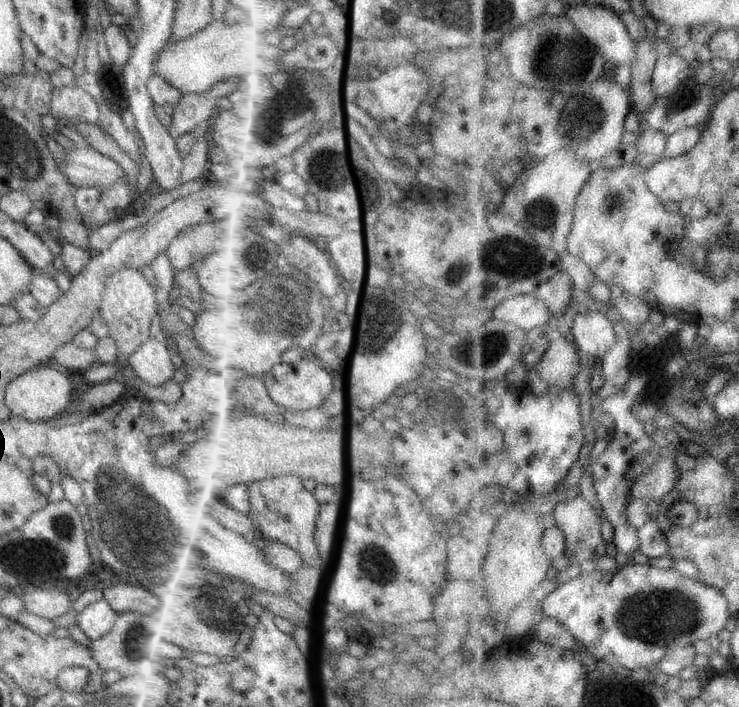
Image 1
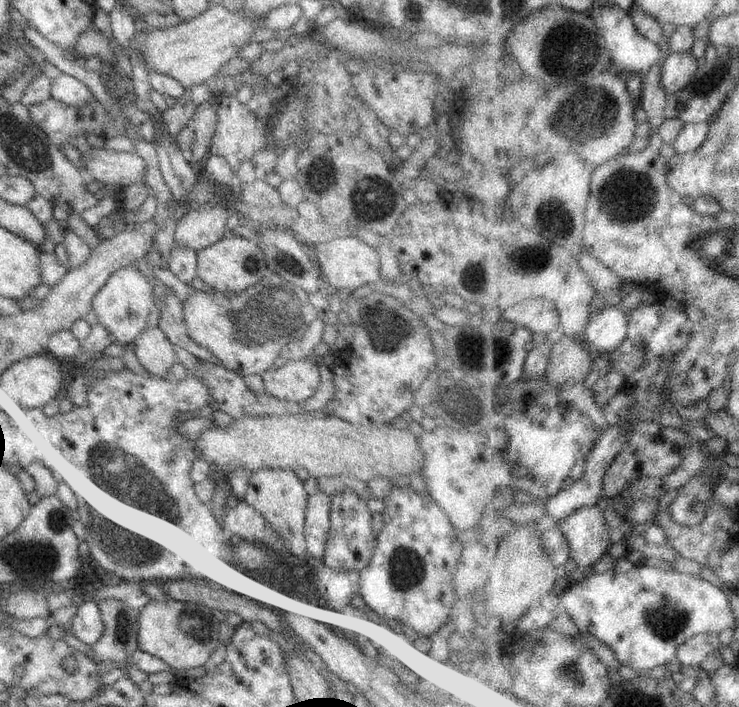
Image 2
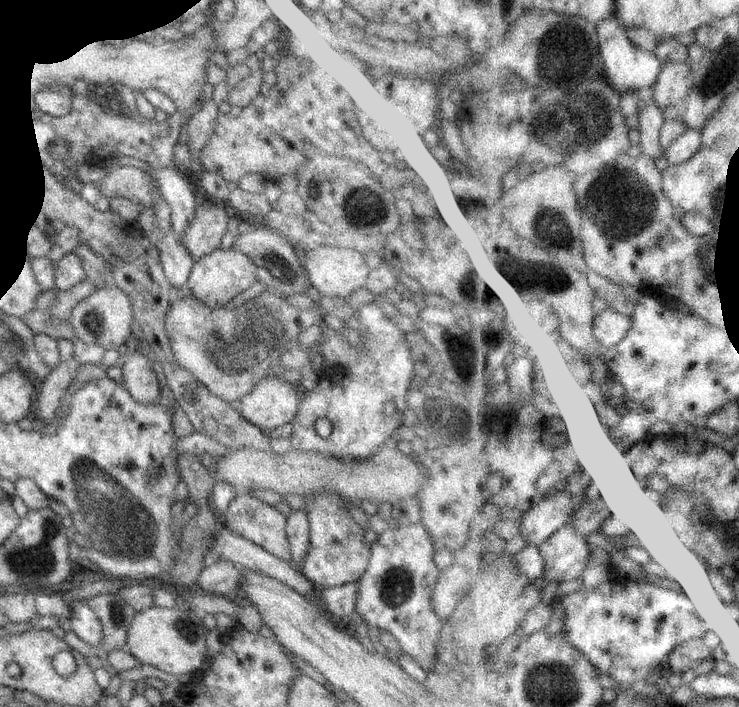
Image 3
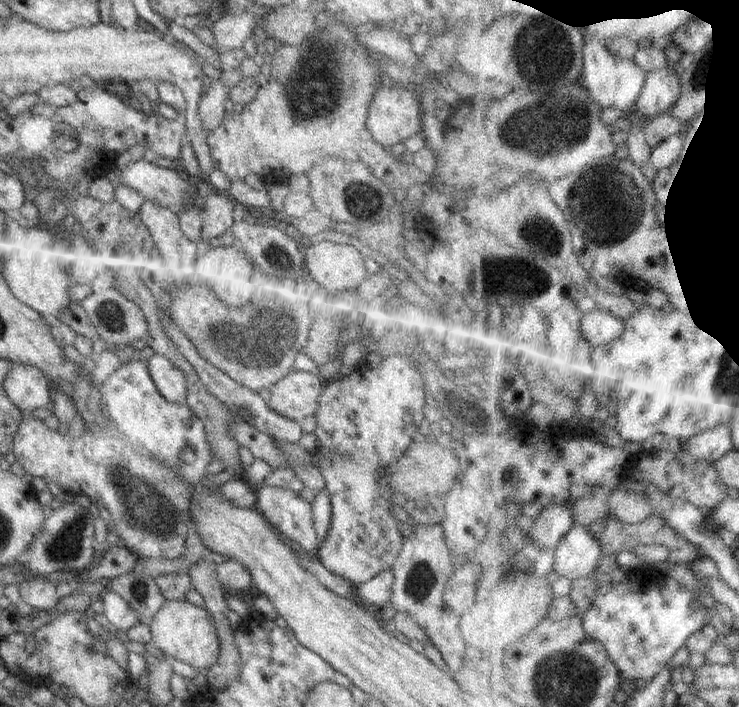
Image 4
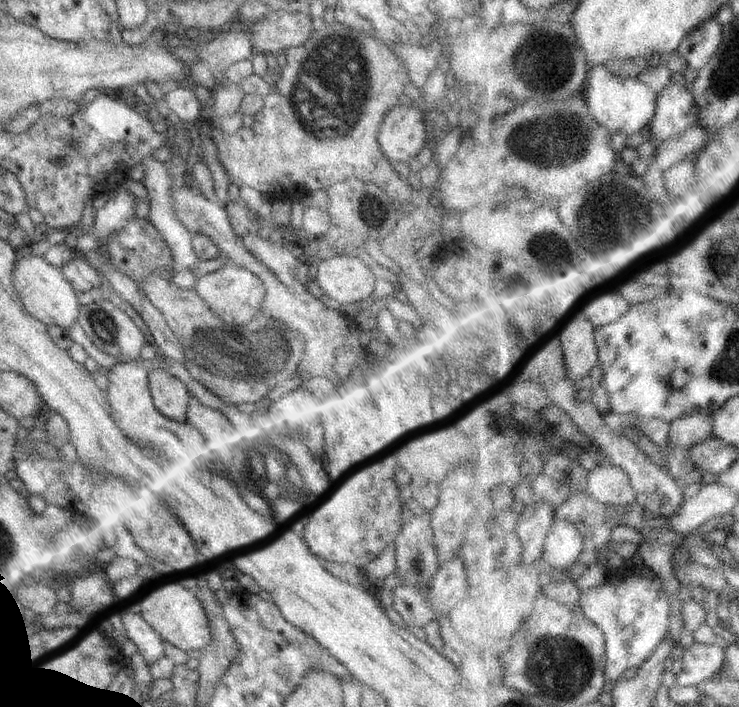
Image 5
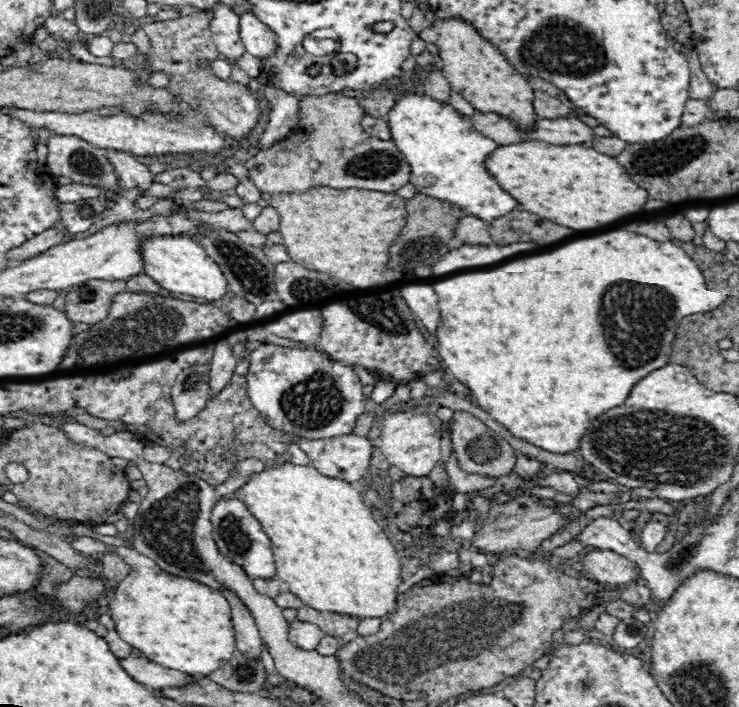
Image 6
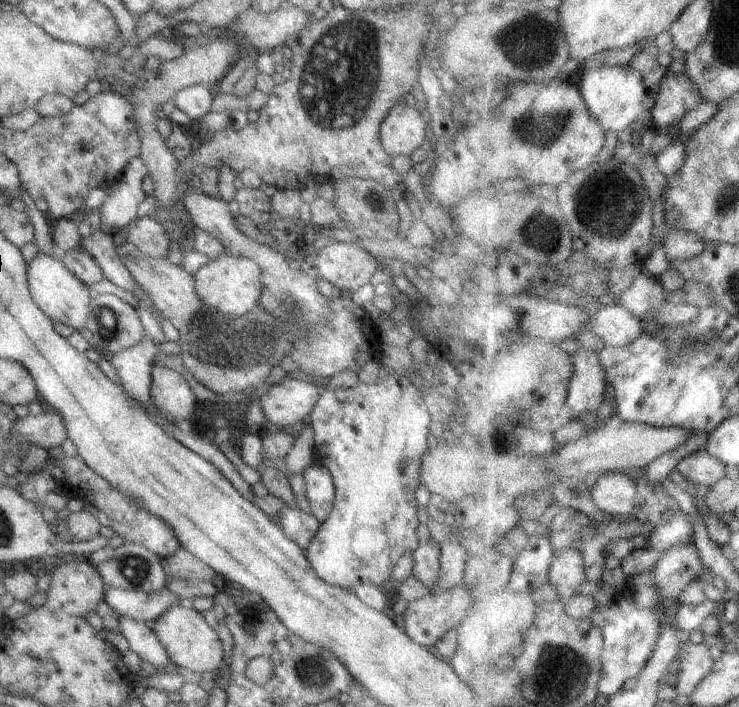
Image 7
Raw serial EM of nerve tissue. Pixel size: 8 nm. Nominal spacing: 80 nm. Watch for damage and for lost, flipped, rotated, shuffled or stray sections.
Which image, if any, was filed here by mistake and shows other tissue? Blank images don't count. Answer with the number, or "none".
6

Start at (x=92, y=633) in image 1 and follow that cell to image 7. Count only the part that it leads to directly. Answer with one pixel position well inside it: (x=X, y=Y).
(x=143, y=607)

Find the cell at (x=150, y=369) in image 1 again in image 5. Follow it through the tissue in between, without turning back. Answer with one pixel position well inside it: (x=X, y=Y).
(x=169, y=396)

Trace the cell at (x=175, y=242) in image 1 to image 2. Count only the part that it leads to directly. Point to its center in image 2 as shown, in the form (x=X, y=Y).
(x=206, y=224)

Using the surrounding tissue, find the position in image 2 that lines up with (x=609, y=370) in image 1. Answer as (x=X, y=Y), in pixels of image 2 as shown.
(x=621, y=368)

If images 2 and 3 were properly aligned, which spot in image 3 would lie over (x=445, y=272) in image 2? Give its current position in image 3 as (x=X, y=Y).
(x=437, y=280)

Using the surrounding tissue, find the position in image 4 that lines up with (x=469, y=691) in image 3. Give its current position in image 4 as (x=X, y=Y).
(x=486, y=685)

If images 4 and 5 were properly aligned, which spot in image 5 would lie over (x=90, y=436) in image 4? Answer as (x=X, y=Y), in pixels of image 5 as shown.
(x=85, y=447)

